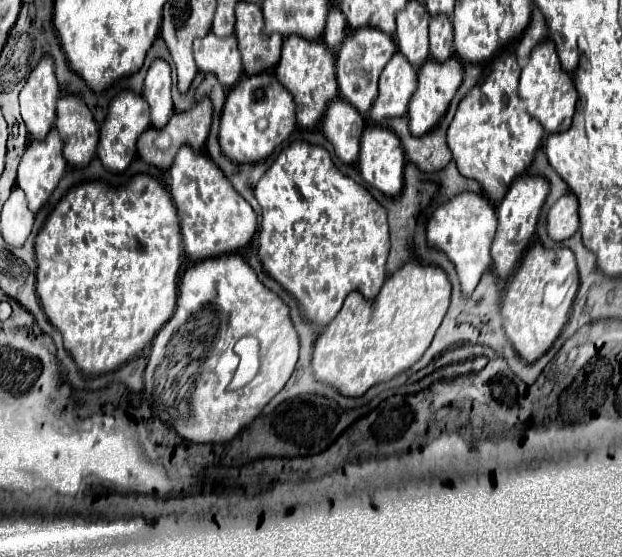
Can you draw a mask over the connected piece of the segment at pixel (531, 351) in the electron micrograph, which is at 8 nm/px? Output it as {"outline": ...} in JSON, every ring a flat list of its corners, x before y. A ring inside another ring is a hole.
{"outline":[[533,244,521,258,517,270,505,286,501,300,501,318,507,338,525,362,535,362,551,348,567,322,571,304,579,288,579,274,571,250,551,250,543,244]]}

